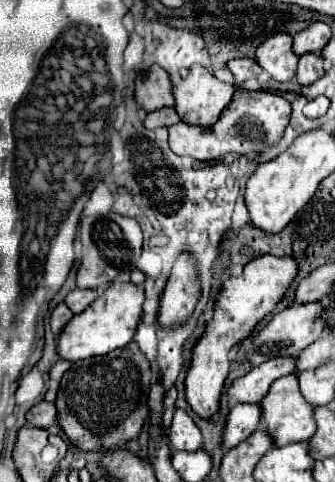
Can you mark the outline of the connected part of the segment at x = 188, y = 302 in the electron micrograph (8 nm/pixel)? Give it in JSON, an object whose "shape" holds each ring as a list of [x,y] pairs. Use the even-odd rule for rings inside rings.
{"shape":[[[180,252],[166,288],[162,292],[160,310],[158,310],[158,324],[164,330],[170,330],[176,324],[184,324],[196,304],[200,300],[200,282],[198,282],[198,266],[190,252]]]}

